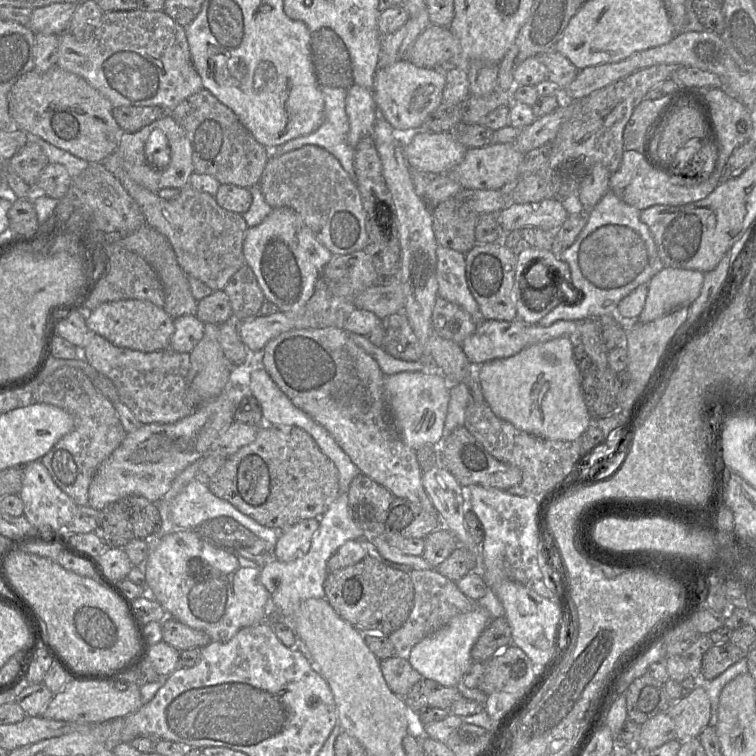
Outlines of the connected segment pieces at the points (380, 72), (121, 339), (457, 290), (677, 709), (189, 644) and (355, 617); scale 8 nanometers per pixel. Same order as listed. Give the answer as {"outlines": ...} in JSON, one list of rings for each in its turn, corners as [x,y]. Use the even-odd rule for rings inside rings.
{"outlines":[[[[407,60],[377,69],[372,93],[378,113],[395,129],[406,130],[422,126],[427,116],[443,101],[445,72],[440,68],[418,67]]],[[[137,299],[105,302],[85,313],[85,321],[92,333],[100,335],[113,345],[141,352],[168,349],[175,330],[173,318],[162,307]]],[[[438,245],[436,255],[438,296],[459,305],[472,316],[476,324],[481,324],[485,319],[466,281],[465,254]]],[[[699,683],[689,695],[673,702],[668,714],[675,723],[677,740],[698,738],[711,718],[711,702],[705,684]]],[[[166,616],[161,622],[162,641],[178,651],[196,647],[204,647],[211,641],[210,637],[197,629],[193,629],[178,620]]],[[[368,555],[354,565],[328,573],[325,598],[341,618],[361,633],[390,635],[403,626],[413,608],[414,586],[409,573]]]]}

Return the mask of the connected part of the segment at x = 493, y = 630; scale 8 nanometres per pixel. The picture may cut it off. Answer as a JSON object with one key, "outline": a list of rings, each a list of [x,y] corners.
{"outline":[[[492,618],[471,649],[472,661],[486,662],[511,643],[511,628],[507,619]]]}

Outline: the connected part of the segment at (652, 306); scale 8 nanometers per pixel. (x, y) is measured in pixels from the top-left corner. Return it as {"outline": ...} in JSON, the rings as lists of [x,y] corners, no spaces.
{"outline":[[[664,267],[648,282],[639,321],[654,321],[678,308],[690,306],[699,296],[703,280],[703,272]]]}

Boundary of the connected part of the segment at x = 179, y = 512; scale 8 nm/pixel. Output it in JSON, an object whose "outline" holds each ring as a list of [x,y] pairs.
{"outline":[[[194,479],[192,480],[172,501],[171,506],[170,506],[170,514],[171,518],[173,521],[173,524],[176,528],[178,529],[185,529],[185,530],[192,530],[196,526],[200,525],[202,522],[215,518],[215,517],[220,517],[220,516],[226,516],[234,519],[236,522],[244,526],[246,529],[251,531],[254,535],[257,537],[261,538],[262,540],[266,541],[271,549],[271,554],[272,554],[272,549],[277,543],[280,531],[274,528],[269,528],[262,526],[258,524],[256,521],[254,521],[252,518],[244,515],[241,513],[239,510],[237,510],[233,505],[231,505],[229,502],[222,500],[215,495],[213,495],[206,483],[205,479]]]}

